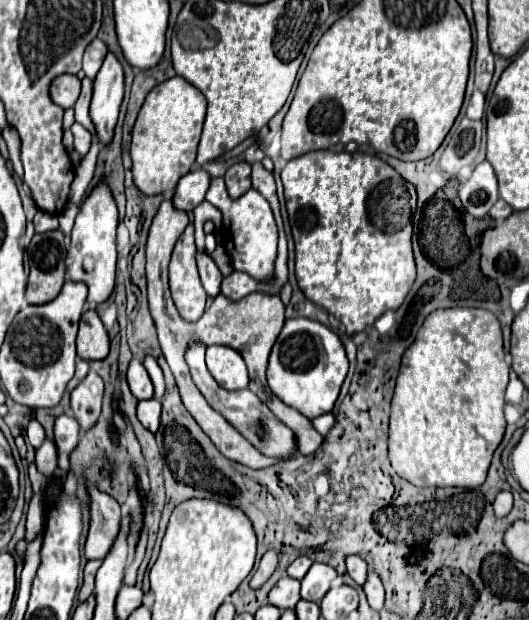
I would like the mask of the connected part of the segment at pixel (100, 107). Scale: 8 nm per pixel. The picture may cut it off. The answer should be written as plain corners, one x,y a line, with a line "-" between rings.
109,51
103,67
95,77
95,91
91,101
91,119
97,127
97,139
105,145
113,139
113,129
117,123
119,107
123,101
125,75
119,59

